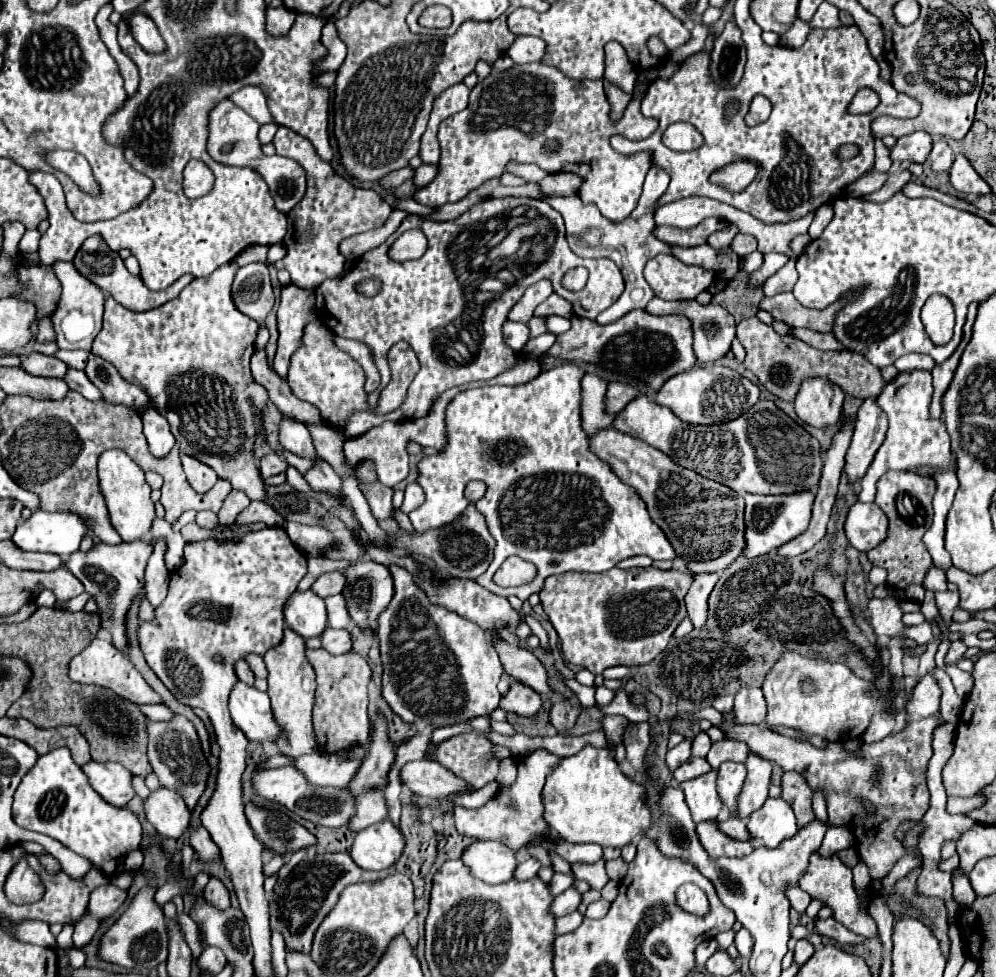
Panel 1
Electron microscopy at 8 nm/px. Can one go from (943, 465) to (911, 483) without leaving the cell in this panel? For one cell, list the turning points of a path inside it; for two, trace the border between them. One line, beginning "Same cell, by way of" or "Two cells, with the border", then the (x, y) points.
Two cells, with the border (931, 476), (936, 481), (936, 491), (933, 497), (933, 522), (928, 531), (923, 535), (923, 543), (932, 560)

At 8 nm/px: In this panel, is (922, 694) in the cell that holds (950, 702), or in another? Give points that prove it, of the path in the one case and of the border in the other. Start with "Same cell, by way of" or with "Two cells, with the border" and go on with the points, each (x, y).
Two cells, with the border (930, 673), (937, 680), (937, 685), (940, 687), (941, 690), (941, 698), (938, 713)

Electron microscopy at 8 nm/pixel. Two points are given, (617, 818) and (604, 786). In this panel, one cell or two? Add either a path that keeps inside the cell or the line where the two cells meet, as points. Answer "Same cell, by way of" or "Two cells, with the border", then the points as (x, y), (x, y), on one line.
Same cell, by way of (605, 804)

